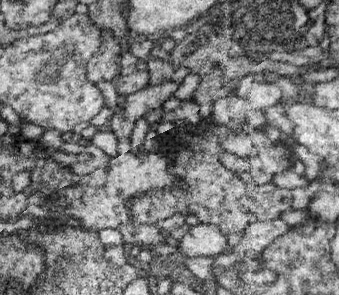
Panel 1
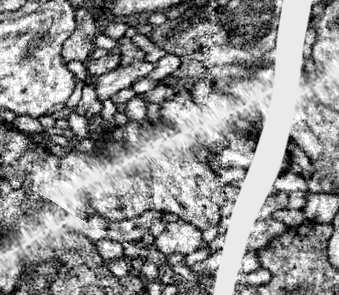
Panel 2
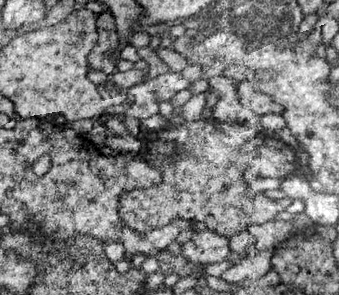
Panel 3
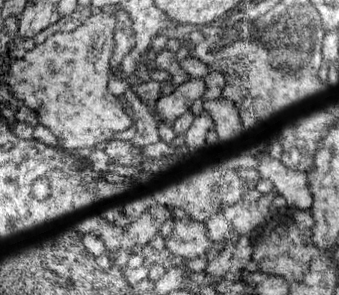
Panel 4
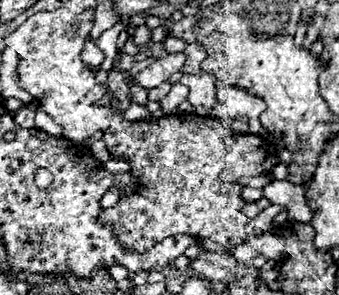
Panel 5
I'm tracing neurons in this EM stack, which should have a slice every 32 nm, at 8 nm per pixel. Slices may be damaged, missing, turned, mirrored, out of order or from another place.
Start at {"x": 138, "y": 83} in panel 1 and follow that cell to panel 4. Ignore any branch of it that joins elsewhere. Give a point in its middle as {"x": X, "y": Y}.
{"x": 151, "y": 91}

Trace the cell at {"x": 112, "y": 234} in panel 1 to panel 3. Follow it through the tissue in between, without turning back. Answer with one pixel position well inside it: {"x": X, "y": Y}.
{"x": 115, "y": 251}

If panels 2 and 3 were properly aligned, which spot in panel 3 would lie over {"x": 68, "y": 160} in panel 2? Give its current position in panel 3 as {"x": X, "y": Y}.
{"x": 118, "y": 161}

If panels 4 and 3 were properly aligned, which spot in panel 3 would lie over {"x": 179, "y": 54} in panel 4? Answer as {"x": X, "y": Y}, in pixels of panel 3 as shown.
{"x": 158, "y": 46}

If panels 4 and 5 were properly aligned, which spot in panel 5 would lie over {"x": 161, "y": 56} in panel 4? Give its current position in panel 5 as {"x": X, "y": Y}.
{"x": 141, "y": 34}

